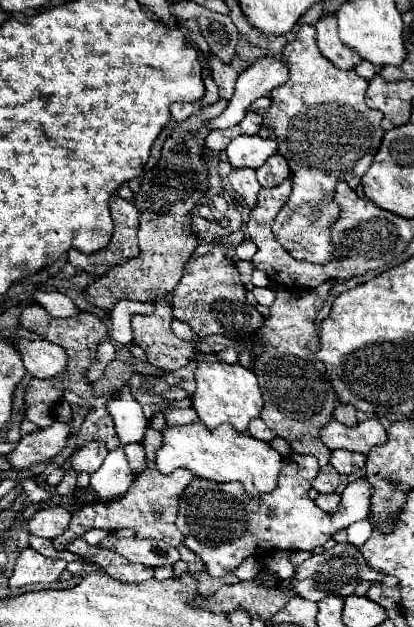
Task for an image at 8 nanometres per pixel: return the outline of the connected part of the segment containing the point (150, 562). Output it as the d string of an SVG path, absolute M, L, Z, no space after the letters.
M104 537L104 541L98 543L98 547L110 549L122 557L126 557L132 563L144 563L148 567L162 567L162 565L174 565L180 561L178 551L168 545L166 541L152 541L152 539L118 539L118 537Z

